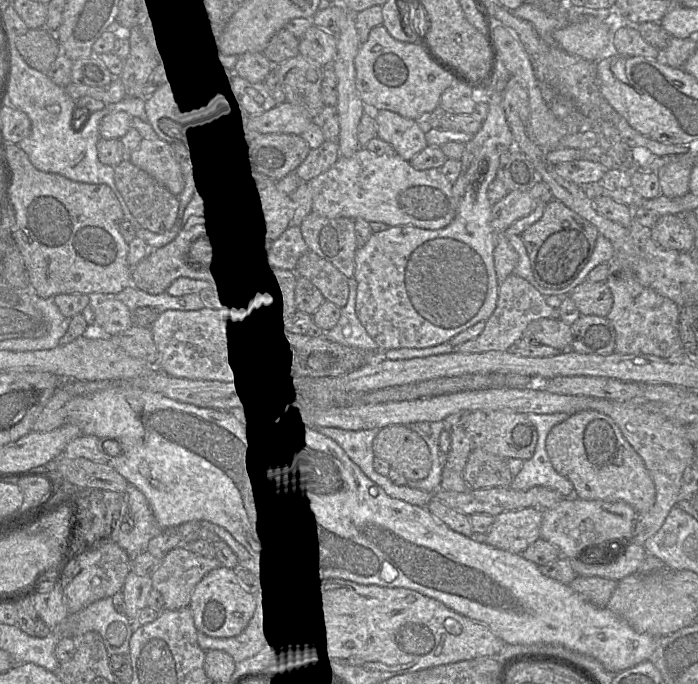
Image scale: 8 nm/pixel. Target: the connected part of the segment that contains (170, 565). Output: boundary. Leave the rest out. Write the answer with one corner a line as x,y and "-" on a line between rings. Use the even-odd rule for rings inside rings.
179,545
168,551
150,574
152,587
162,595
164,609
189,607
196,585
218,566
215,557
198,555
186,545

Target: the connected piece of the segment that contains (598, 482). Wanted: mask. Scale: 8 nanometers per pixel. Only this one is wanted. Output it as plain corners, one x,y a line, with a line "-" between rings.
584,410
555,425
547,435
546,451
555,471
574,486
574,496
581,500
622,501
638,514
648,512
655,503
655,486
643,460
626,441
619,427
607,415

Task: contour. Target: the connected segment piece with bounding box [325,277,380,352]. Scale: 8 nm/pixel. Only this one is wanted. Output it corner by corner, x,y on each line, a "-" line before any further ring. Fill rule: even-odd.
354,277
348,279
348,286
348,302
341,308
337,325
327,331
325,337
345,346
376,352
380,350
377,343
370,337
356,315
357,281

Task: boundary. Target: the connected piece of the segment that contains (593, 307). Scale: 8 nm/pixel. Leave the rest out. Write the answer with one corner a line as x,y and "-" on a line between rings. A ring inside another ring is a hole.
586,280
569,294
581,315
606,317
613,305
613,296
606,282

